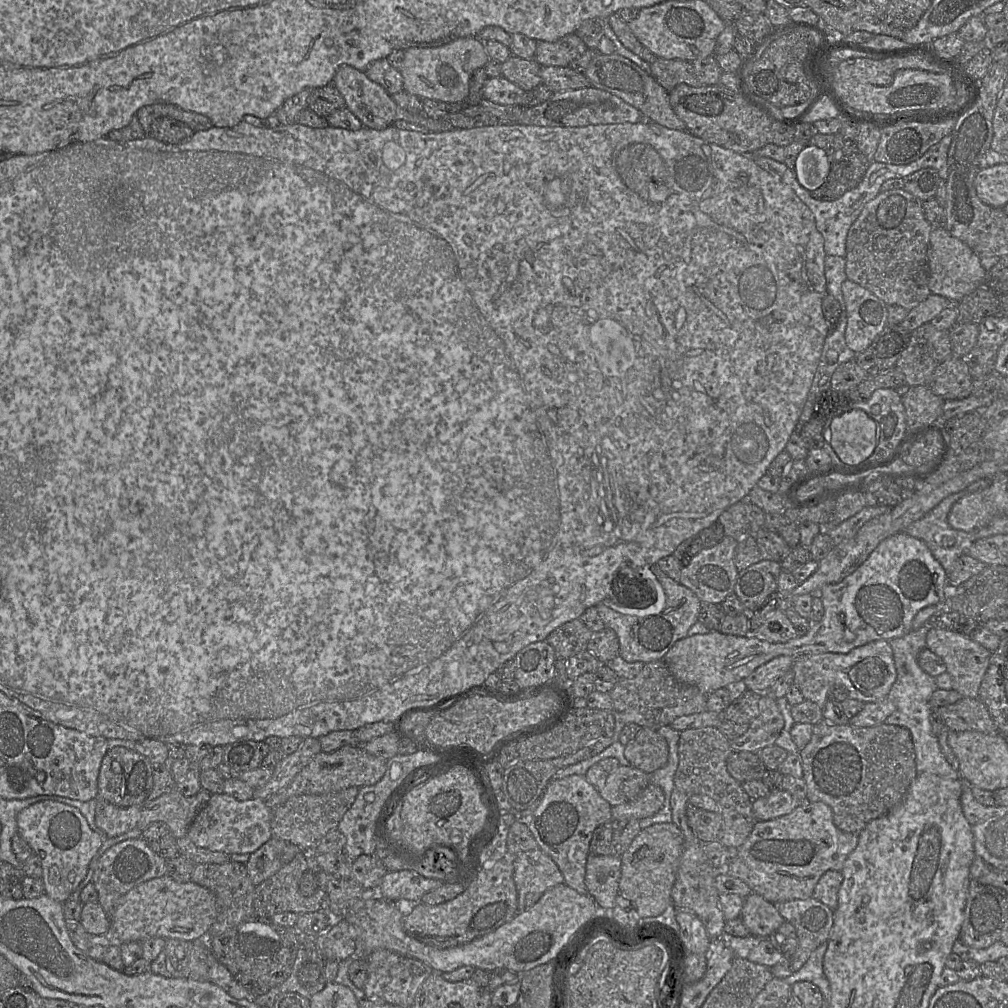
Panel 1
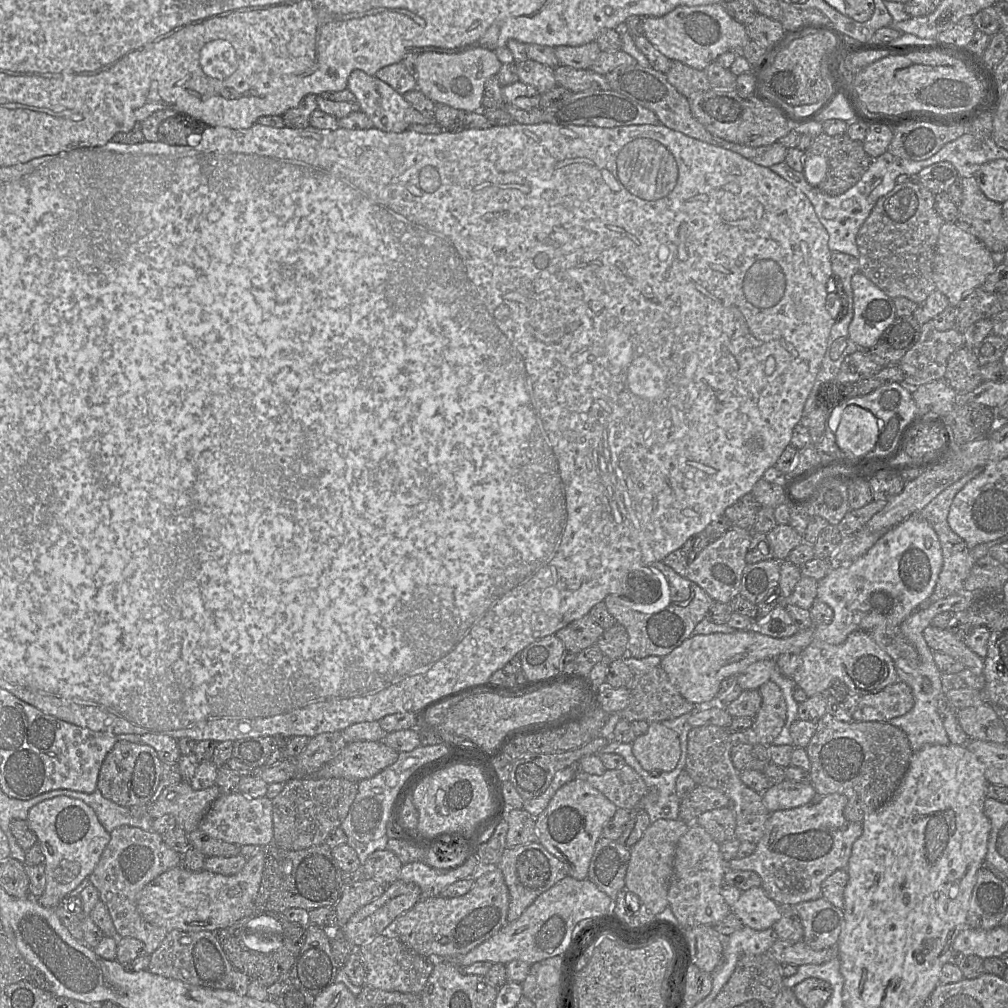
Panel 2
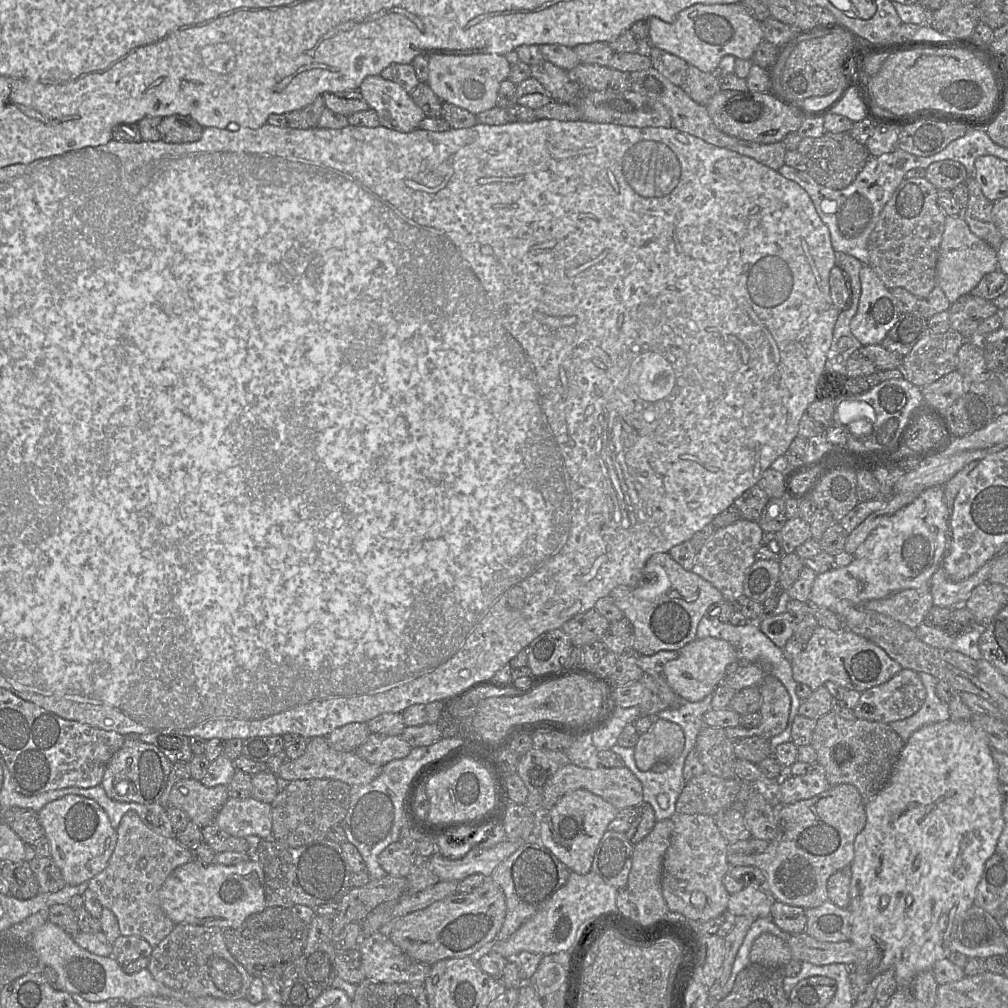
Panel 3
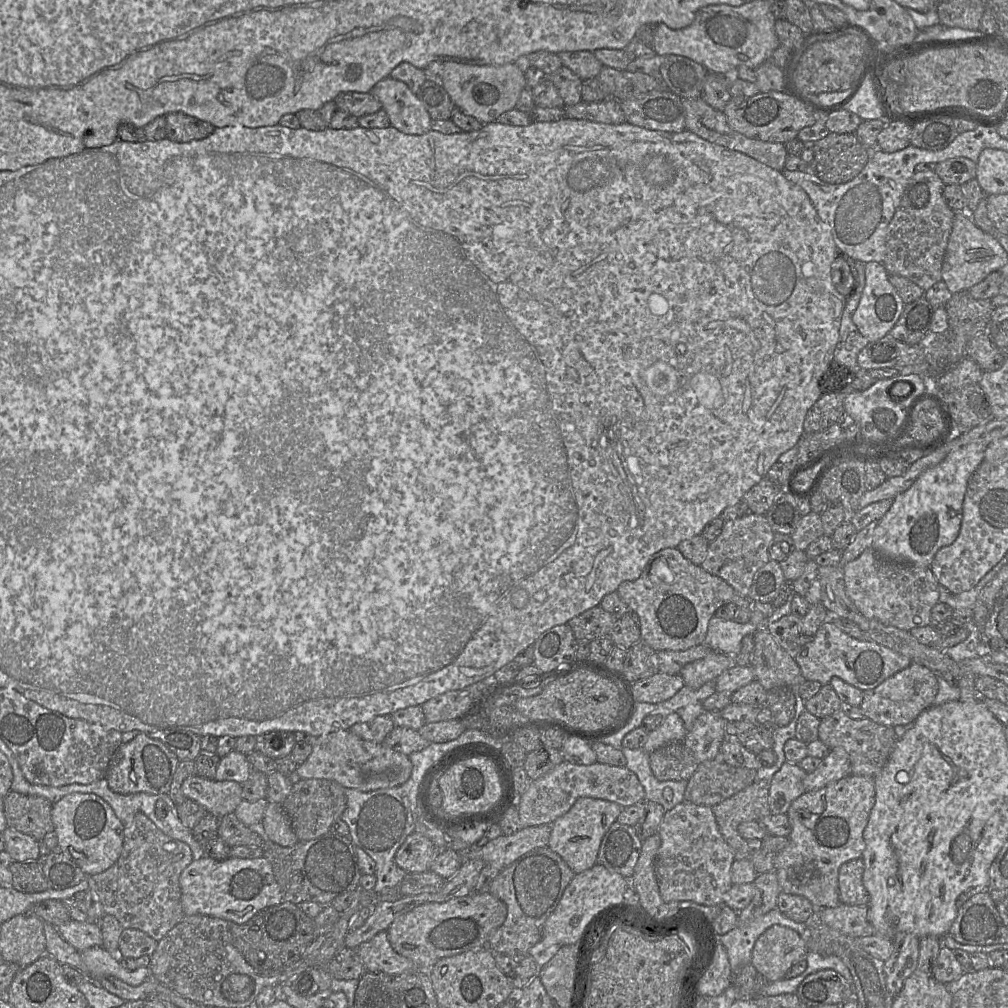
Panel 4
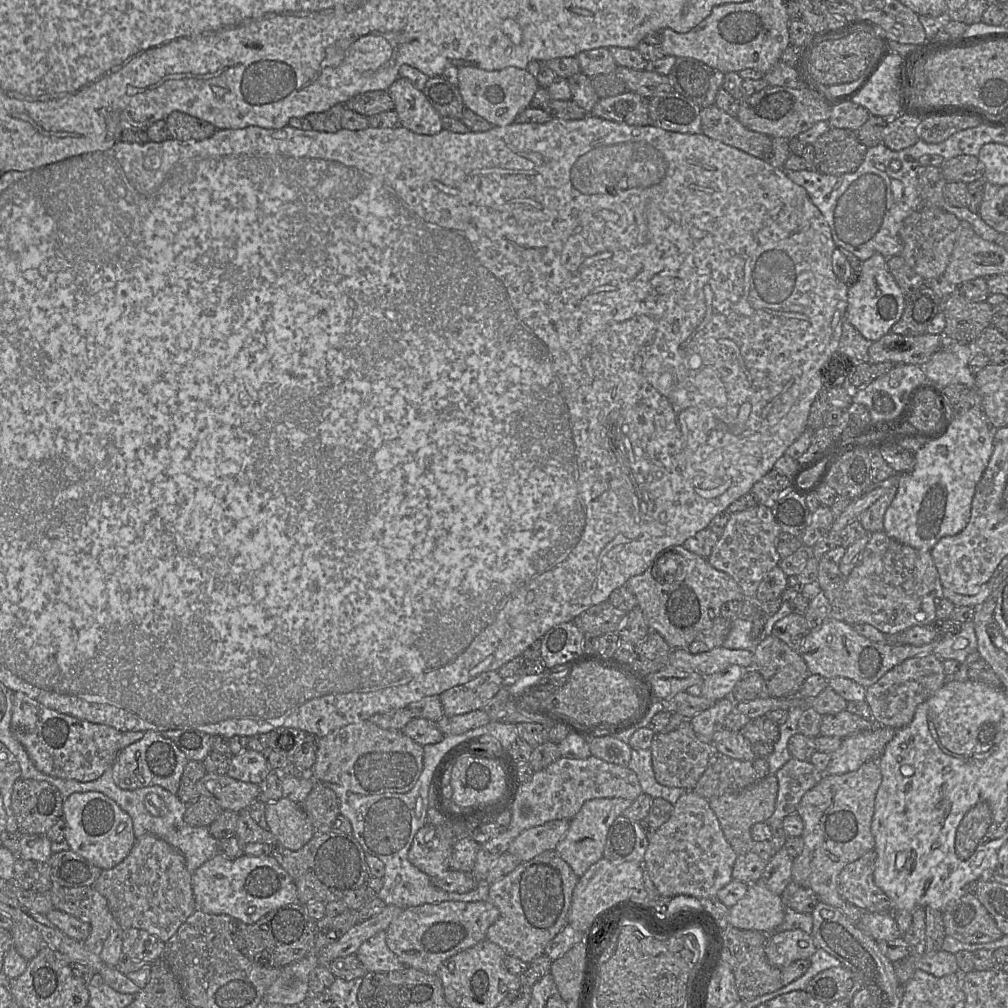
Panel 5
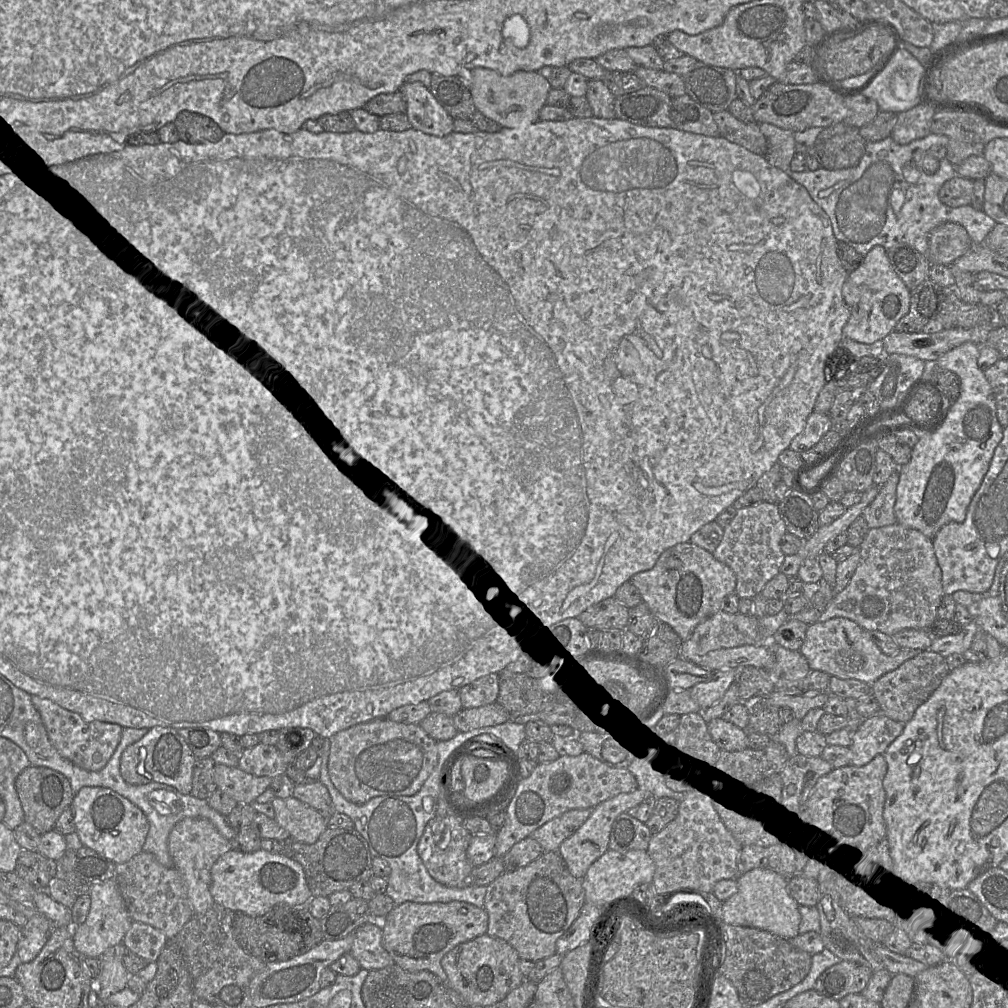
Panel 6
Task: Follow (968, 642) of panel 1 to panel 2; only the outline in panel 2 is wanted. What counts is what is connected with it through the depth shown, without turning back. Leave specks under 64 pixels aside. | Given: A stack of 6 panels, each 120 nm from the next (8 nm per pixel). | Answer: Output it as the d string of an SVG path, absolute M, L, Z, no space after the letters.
M928 626L923 631L928 646L934 652L942 652L960 661L976 675L984 672L984 659L972 651L964 642L948 629Z

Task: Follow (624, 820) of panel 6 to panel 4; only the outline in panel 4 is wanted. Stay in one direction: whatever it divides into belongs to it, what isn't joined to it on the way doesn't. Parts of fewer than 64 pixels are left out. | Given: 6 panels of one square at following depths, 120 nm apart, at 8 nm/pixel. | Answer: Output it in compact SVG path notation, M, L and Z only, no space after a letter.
M615 821L602 838L596 863L630 880L641 847L634 827Z

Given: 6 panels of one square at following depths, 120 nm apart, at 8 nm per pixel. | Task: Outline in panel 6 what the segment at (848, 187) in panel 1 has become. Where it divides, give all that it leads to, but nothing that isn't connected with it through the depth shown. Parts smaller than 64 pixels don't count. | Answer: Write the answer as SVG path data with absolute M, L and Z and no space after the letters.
M843 121L823 128L813 145L821 167L828 170L856 166L865 152L865 147L866 141L859 128Z

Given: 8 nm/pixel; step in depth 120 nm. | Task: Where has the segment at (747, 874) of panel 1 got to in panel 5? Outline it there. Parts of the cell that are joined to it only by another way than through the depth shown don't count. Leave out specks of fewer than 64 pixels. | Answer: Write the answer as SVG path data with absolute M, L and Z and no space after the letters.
M871 759L859 769L844 774L824 774L823 778L807 791L797 808L804 822L803 850L792 862L792 881L811 889L819 901L842 911L857 923L862 909L844 900L838 892L838 876L842 869L875 847L871 831L874 804L882 774L877 759Z

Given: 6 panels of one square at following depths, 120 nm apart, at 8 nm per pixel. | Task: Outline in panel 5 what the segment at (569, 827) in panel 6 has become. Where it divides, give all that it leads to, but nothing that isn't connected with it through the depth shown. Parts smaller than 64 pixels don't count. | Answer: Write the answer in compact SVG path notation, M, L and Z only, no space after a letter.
M558 819L526 829L510 843L507 851L519 861L528 861L546 850L555 850L569 823L568 819Z

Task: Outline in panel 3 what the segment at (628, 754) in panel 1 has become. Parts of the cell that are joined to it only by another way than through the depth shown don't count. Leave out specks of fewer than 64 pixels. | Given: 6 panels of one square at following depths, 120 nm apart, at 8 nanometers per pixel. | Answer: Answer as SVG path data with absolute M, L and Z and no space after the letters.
M655 718L652 727L640 734L634 747L634 759L641 771L648 771L658 763L673 762L685 744L682 728L671 721Z

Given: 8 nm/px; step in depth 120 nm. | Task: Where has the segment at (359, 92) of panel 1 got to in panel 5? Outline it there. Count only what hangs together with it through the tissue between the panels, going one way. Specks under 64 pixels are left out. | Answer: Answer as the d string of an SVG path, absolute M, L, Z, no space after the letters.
M399 77L387 90L394 102L394 111L398 114L402 127L420 134L435 135L442 127L442 116L431 105L423 91L416 88L408 79Z

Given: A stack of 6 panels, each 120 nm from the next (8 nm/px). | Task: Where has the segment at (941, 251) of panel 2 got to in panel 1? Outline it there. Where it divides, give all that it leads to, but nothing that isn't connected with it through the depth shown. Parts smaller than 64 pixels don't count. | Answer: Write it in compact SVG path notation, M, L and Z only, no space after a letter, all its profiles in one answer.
M933 228L928 248L929 289L932 294L960 302L966 295L987 282L988 272L981 265L981 258L963 241L952 236L946 228Z

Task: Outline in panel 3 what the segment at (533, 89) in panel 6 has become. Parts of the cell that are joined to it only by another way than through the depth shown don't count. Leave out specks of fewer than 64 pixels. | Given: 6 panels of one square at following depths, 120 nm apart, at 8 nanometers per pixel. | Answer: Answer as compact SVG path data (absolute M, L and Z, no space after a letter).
M498 54L429 56L428 85L443 103L451 103L476 115L497 106L502 81L508 79L510 63Z

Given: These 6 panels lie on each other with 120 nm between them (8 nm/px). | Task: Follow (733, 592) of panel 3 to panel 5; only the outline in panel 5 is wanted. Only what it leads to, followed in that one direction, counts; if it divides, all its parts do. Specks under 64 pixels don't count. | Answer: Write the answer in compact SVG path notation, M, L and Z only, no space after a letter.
M756 504L752 508L731 514L707 560L715 569L732 577L746 598L754 599L763 578L781 561L776 549L776 541L781 532L772 509Z

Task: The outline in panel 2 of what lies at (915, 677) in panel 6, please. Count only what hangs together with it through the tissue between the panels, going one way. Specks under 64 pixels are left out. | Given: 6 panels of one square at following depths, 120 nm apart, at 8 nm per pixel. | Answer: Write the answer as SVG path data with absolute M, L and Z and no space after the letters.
M897 681L878 693L862 696L852 717L856 722L888 722L908 713L914 704L909 685Z

